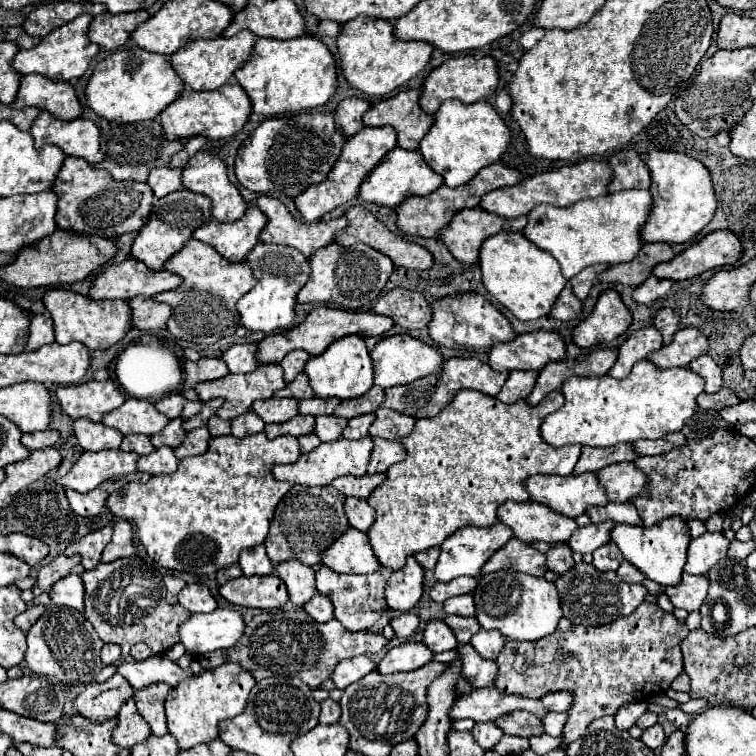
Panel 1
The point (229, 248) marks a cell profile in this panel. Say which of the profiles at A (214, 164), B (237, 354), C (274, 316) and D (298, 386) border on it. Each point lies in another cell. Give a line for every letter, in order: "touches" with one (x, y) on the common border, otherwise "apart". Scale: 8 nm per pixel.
A: touches (231, 222)
B: apart
C: touches (250, 250)
D: apart

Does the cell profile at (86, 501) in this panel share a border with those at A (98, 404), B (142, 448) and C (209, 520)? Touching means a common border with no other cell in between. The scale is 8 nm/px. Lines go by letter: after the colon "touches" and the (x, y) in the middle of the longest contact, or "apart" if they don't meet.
A: apart
B: apart
C: touches (105, 502)

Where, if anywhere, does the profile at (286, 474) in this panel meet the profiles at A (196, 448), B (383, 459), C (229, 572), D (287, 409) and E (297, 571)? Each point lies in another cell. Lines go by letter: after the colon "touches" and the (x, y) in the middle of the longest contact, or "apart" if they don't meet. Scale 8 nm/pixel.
A: apart
B: touches (369, 456)
C: apart
D: apart
E: apart

